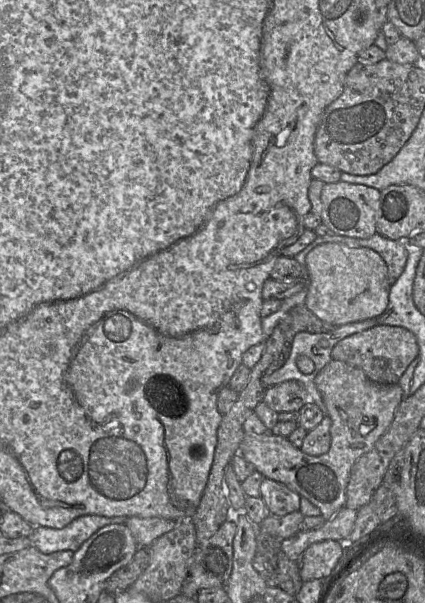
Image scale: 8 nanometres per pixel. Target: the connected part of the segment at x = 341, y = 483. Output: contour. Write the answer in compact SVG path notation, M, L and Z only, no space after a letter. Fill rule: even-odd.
M332 359L315 377L331 418L331 444L327 453L311 456L294 446L286 437L271 432L245 435L239 453L251 462L263 477L280 482L307 499L320 510L320 515L332 518L346 501L346 486L355 461L370 451L391 424L394 412L403 400L398 383L378 384L369 380L358 367Z

